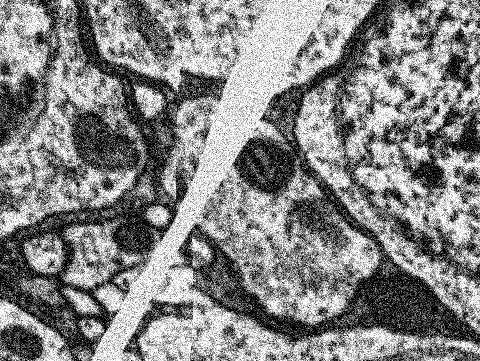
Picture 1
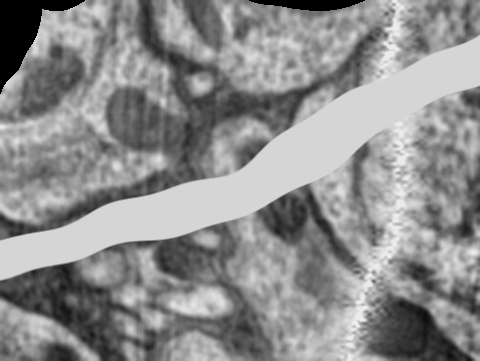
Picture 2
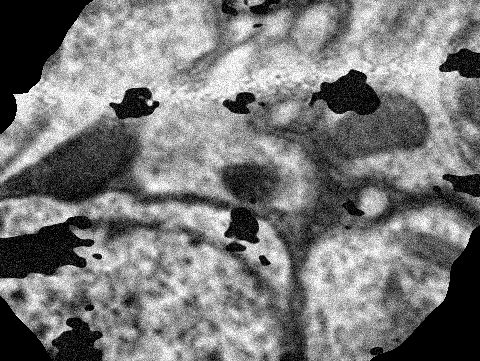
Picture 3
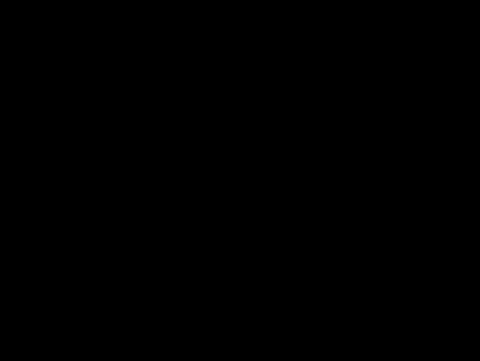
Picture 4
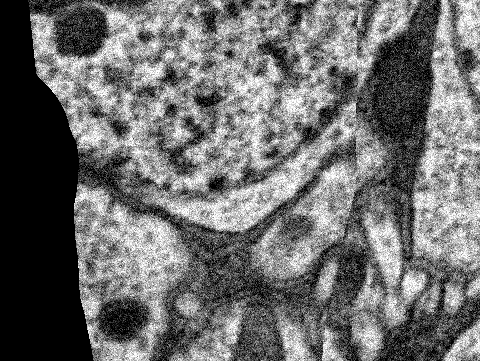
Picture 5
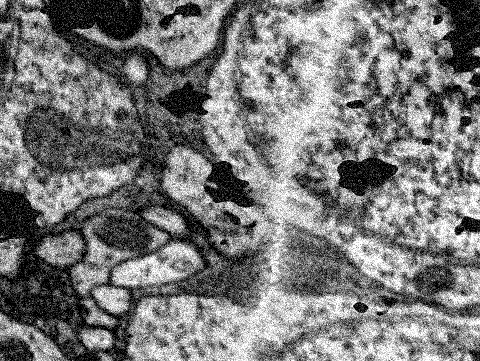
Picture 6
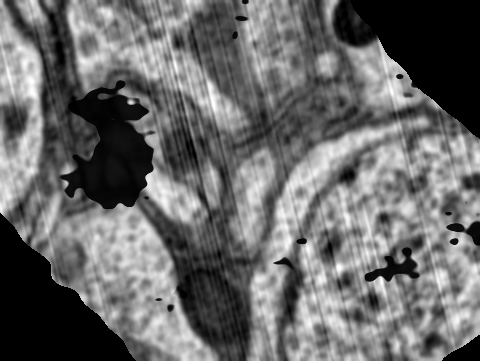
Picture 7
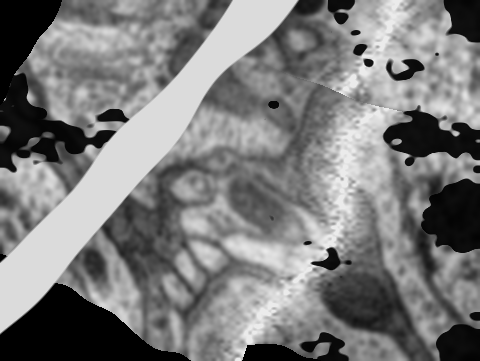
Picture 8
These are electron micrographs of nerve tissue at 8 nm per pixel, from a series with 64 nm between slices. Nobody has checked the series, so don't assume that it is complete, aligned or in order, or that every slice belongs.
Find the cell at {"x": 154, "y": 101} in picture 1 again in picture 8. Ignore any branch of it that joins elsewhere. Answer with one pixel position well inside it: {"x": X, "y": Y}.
{"x": 302, "y": 41}

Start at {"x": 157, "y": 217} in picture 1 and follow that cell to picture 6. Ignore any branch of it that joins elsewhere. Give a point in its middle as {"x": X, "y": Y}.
{"x": 165, "y": 219}

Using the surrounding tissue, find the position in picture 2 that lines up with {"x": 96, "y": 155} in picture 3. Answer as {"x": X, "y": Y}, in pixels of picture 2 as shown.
{"x": 370, "y": 326}

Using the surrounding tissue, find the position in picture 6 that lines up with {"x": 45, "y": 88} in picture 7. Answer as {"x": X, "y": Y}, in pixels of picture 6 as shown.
{"x": 12, "y": 314}

